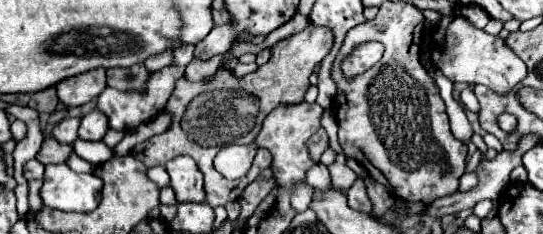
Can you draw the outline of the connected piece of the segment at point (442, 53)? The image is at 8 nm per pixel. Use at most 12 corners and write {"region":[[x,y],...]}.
{"region":[[464,16],[432,30],[432,64],[452,82],[508,94],[526,64]]}

